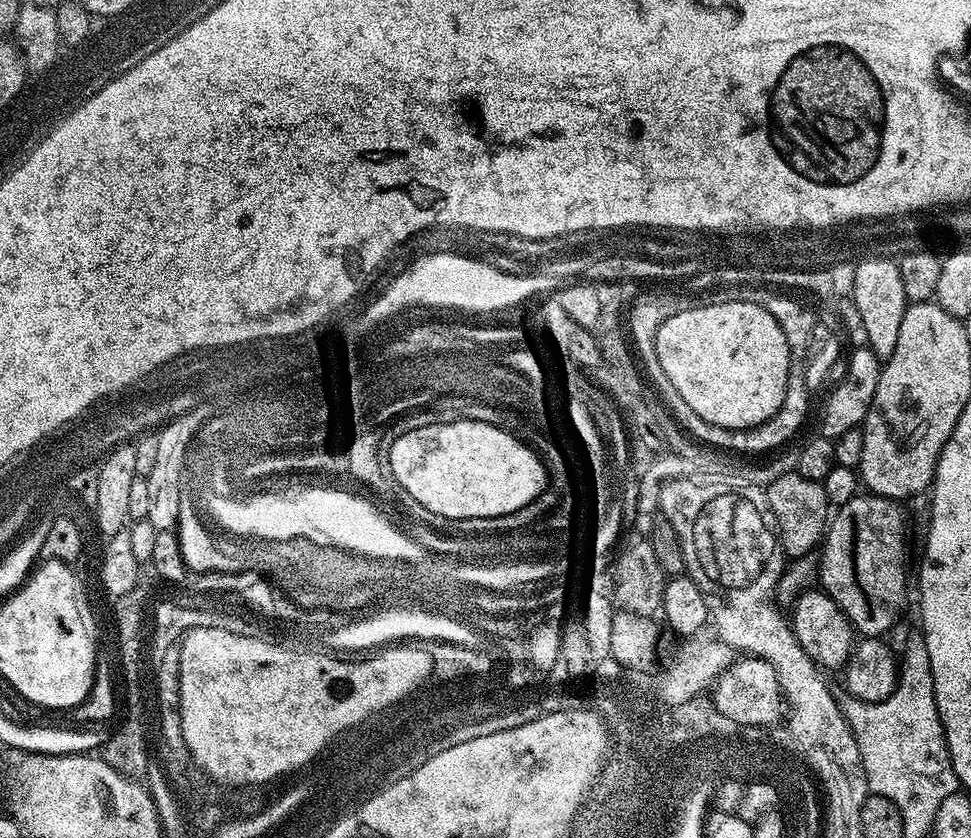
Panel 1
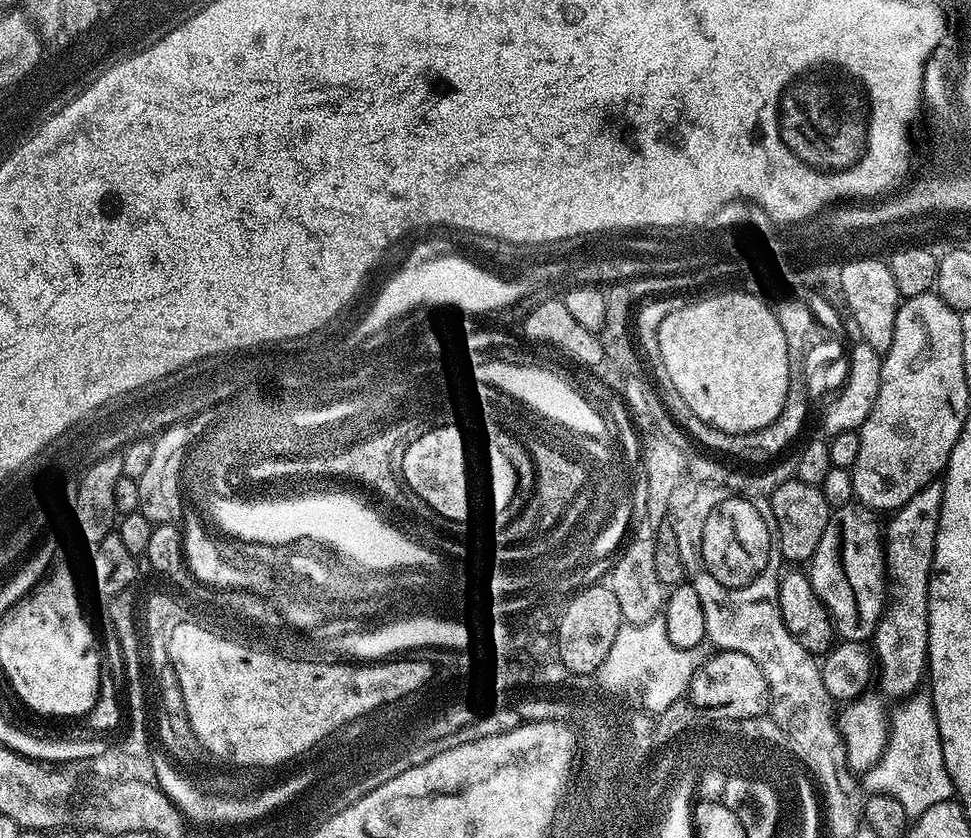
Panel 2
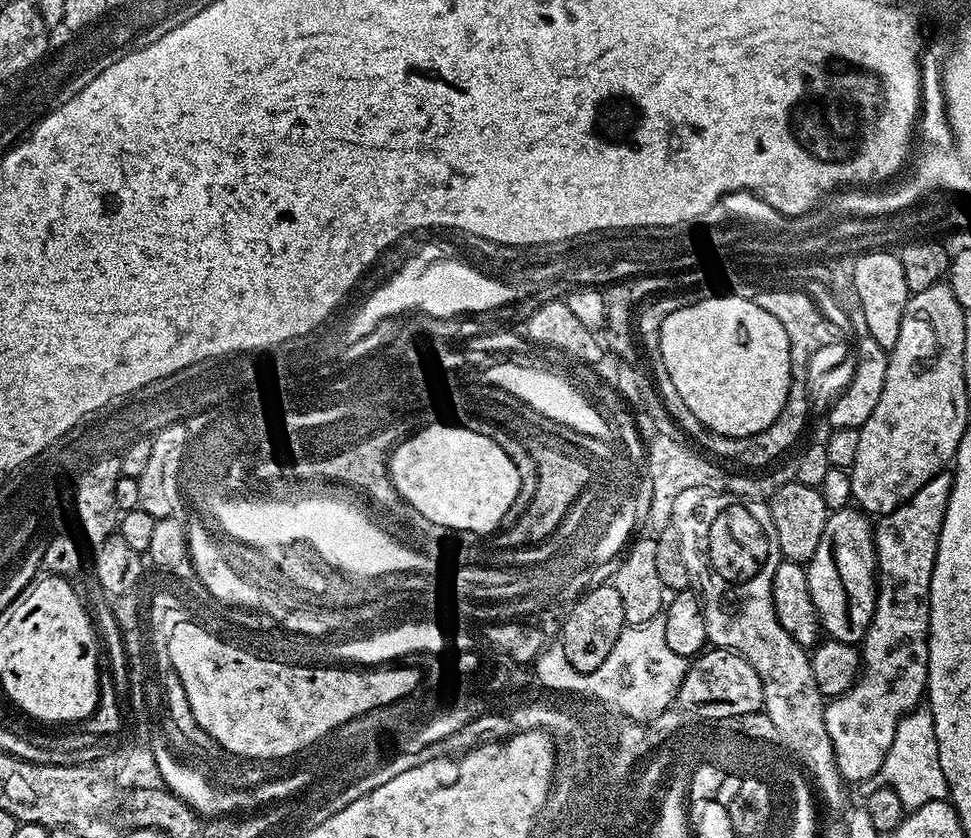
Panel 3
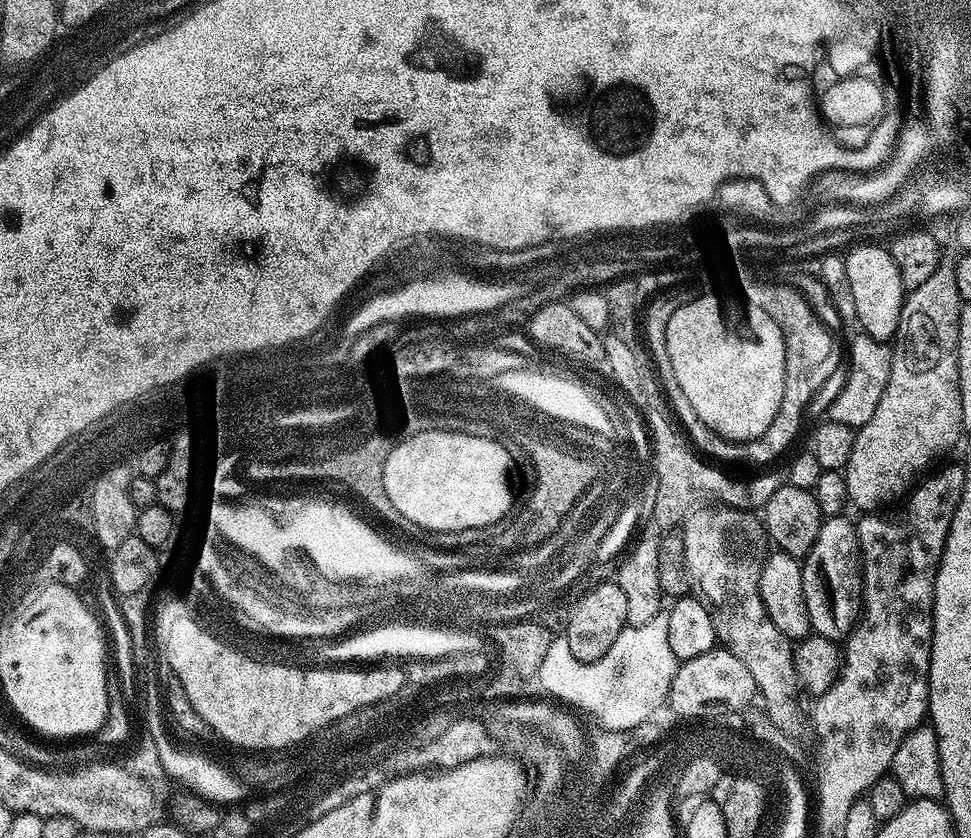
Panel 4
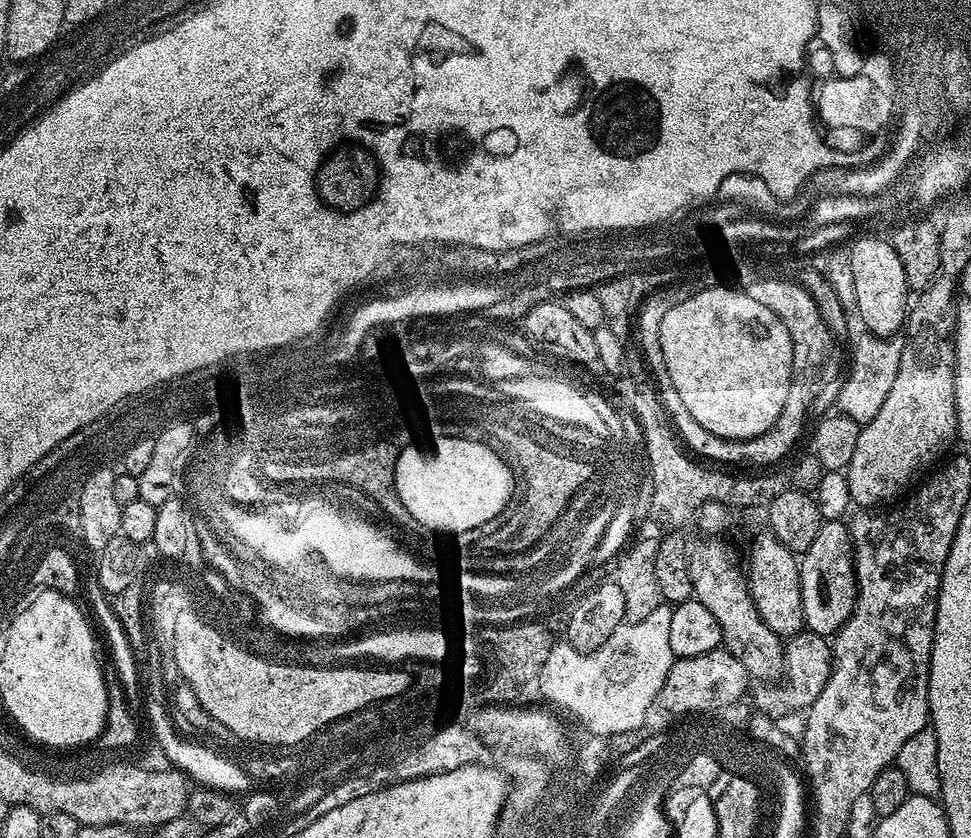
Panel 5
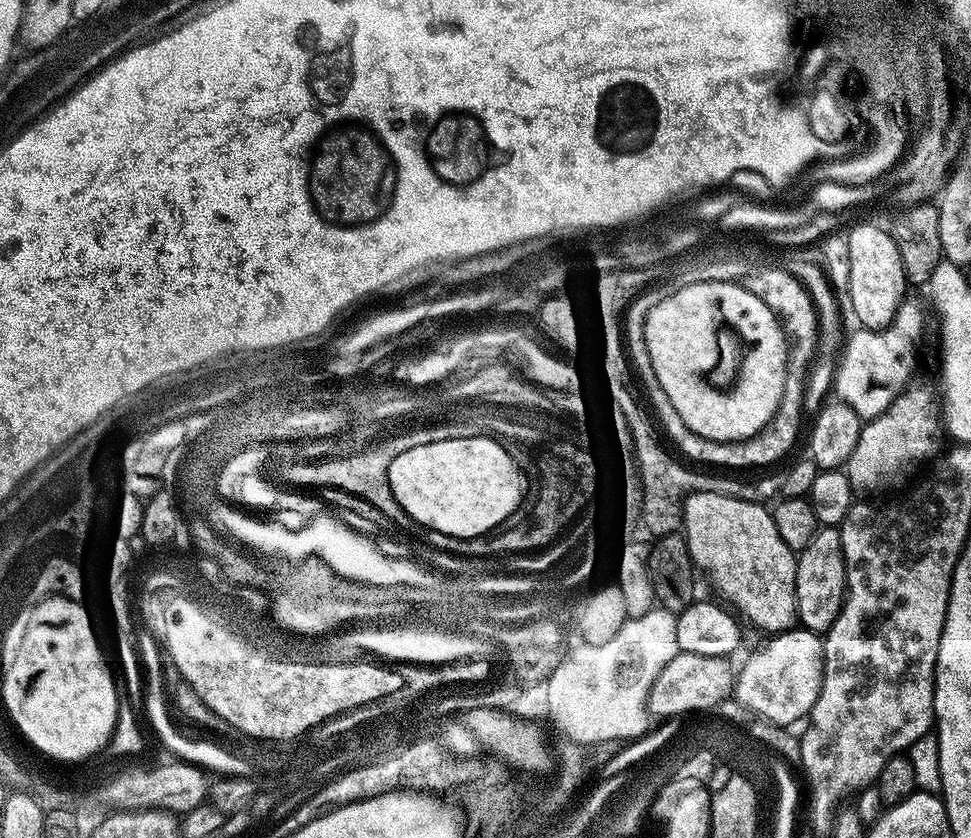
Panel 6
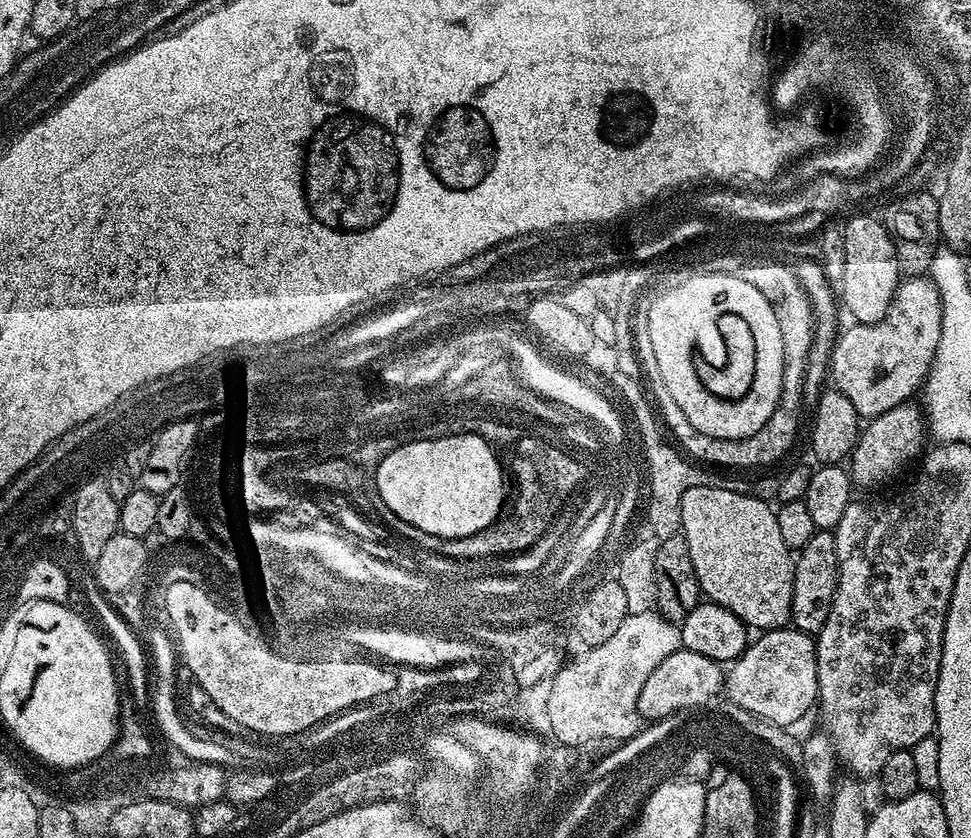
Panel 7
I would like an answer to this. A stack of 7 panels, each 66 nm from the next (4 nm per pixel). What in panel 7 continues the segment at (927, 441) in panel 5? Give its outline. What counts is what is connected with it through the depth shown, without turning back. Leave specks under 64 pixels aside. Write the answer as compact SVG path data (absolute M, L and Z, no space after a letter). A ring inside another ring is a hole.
M912 402L899 404L867 421L868 428L866 424L850 457L850 475L859 487L861 484L864 488L880 488L890 483L907 466L908 460L914 459L916 455L919 457L925 451L926 417L914 405Z

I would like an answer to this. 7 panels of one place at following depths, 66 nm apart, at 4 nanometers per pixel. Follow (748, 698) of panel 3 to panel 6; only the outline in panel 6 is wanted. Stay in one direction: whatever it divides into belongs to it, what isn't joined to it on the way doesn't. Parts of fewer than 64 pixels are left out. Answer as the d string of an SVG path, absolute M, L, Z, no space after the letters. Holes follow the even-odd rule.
M679 651L666 670L654 678L654 686L648 695L648 711L653 717L684 718L687 712L715 710L725 703L724 699L733 695L736 686L736 672L733 661L727 656L707 656Z

